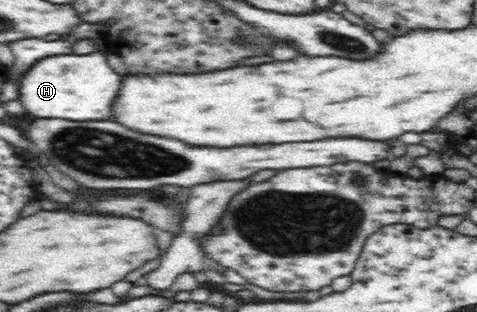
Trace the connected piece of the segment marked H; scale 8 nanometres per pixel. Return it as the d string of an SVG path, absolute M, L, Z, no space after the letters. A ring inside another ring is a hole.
M96 50L90 54L85 55L77 55L77 54L55 54L55 56L45 56L45 58L41 58L41 60L37 60L33 66L29 66L27 68L27 74L23 76L23 78L19 78L16 76L17 80L21 80L21 86L19 86L19 90L17 90L18 97L17 100L23 104L23 108L27 110L29 114L33 114L33 116L37 116L37 118L63 118L67 121L77 121L77 120L109 120L111 118L111 102L113 102L113 98L117 96L117 90L119 90L119 86L121 86L121 76L114 72L111 69L111 66L107 63L107 58L105 57L105 50Z

